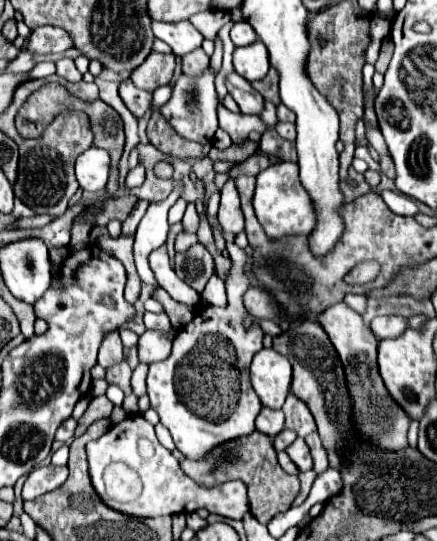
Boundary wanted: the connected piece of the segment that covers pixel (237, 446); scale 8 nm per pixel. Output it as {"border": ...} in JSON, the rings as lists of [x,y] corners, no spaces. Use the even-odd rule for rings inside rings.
{"border":[[[253,432],[245,438],[237,438],[231,442],[225,442],[217,446],[207,460],[183,460],[181,468],[185,474],[189,474],[197,484],[201,486],[217,486],[227,480],[243,480],[249,490],[249,508],[253,516],[257,516],[259,522],[267,524],[275,514],[287,512],[293,504],[293,500],[299,494],[299,478],[289,476],[277,462],[277,454],[273,448],[273,438],[261,432]],[[263,458],[265,458],[265,470],[263,470]]]}

